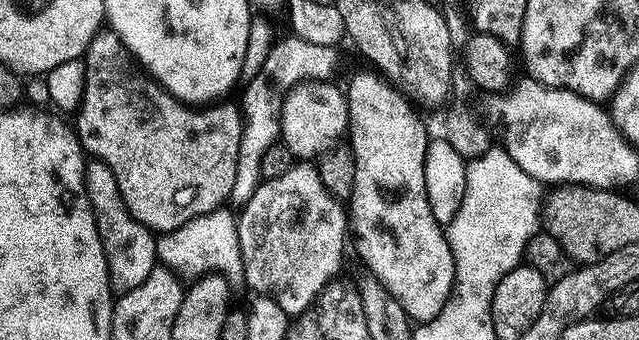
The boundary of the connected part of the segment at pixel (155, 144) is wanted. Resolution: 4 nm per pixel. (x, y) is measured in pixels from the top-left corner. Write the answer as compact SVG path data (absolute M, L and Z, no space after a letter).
M103 29L95 35L94 40L91 41L86 50L84 64L86 80L83 85L82 101L76 110L78 142L81 143L83 152L87 156L93 157L97 162L103 163L112 171L116 177L116 185L120 185L124 205L128 205L132 217L155 233L165 233L180 229L186 223L198 218L199 215L214 215L217 212L217 207L233 193L234 182L238 179L238 163L240 164L242 153L242 124L244 122L239 104L237 102L218 101L213 105L197 107L182 103L175 95L169 95L155 79L151 79L146 74L145 70L136 62L134 56L131 55L130 50L122 44L117 33L109 29Z

